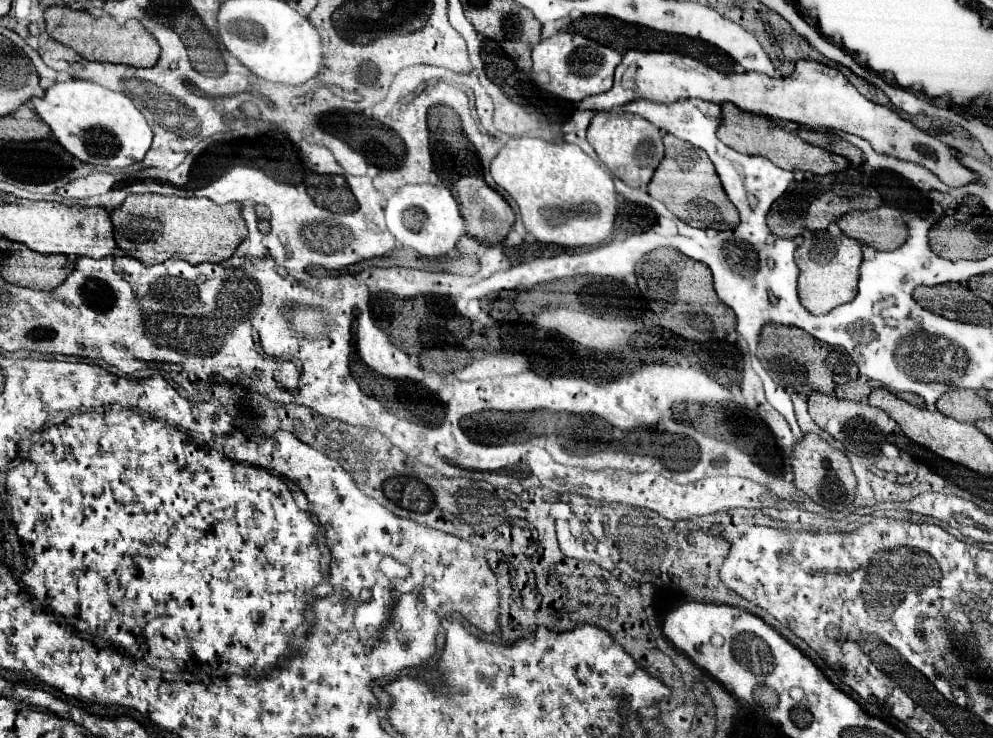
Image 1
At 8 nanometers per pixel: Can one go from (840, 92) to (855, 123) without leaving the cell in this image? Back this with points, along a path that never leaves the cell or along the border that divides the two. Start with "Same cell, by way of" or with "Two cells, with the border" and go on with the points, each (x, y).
Same cell, by way of (852, 108)

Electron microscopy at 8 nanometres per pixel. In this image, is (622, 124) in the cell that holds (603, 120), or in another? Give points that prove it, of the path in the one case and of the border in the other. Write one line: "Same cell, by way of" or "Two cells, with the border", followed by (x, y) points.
Same cell, by way of (618, 122)

